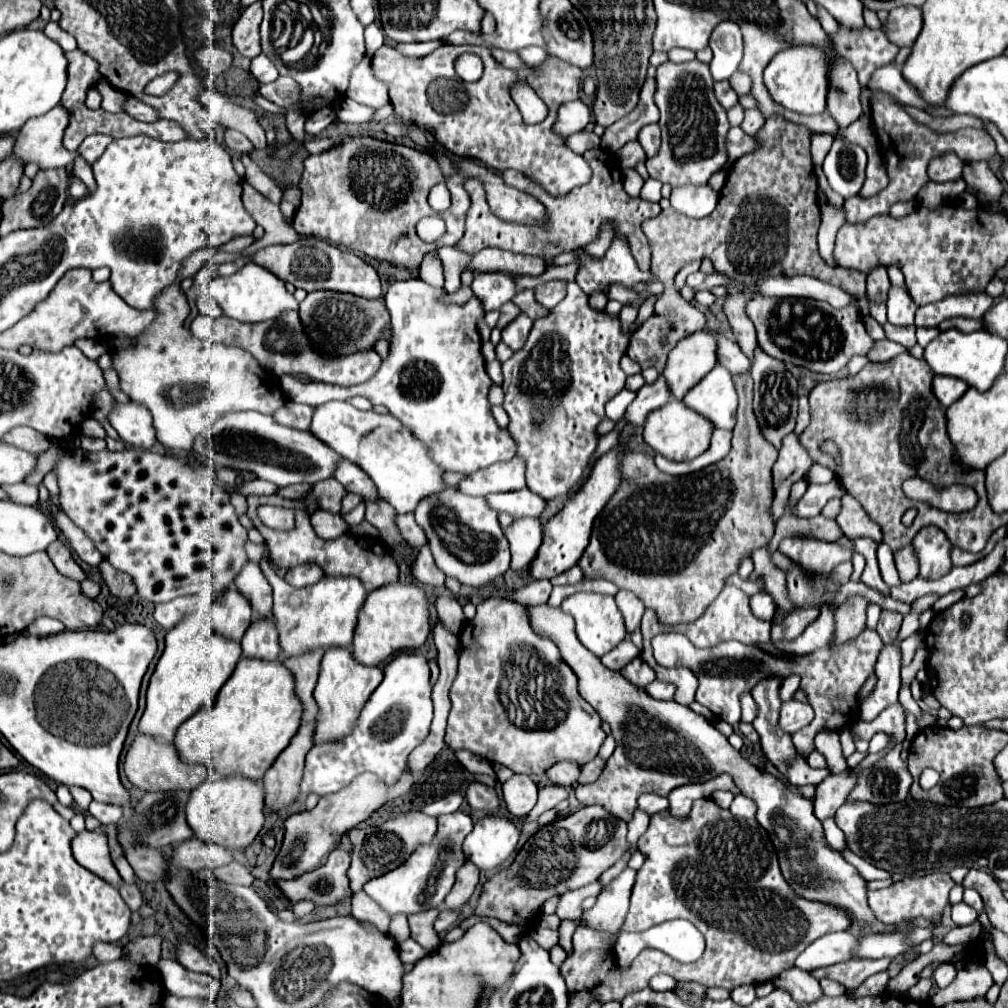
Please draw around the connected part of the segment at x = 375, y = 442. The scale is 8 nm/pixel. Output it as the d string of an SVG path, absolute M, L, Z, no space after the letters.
M325 402L325 404L313 408L309 432L313 432L315 438L325 442L337 454L341 454L343 458L347 458L349 462L353 462L361 470L365 470L369 474L369 478L375 482L381 498L385 502L389 502L397 510L397 514L413 512L421 498L441 490L445 484L443 482L443 470L429 458L425 446L421 446L421 442L417 442L417 438L413 438L413 434L409 434L409 430L405 430L405 426L401 426L401 422L397 422L397 418L393 418L391 414L381 416L381 414L375 414L373 410L361 412L347 402Z

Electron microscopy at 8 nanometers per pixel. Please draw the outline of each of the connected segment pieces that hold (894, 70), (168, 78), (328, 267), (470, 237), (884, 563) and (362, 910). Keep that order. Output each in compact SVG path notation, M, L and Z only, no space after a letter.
M883 66L881 70L877 70L869 82L871 90L881 90L885 94L889 94L891 98L915 106L915 108L927 108L929 104L919 96L919 92L903 78L901 70L897 66Z
M167 72L167 74L155 78L143 92L145 94L153 94L153 96L161 96L175 84L175 80L177 80L177 74L175 72Z
M307 236L299 238L293 244L281 246L267 246L251 256L251 260L269 272L273 272L283 282L291 282L295 288L303 288L307 292L313 290L335 290L335 292L349 292L361 298L379 298L383 296L379 274L371 264L361 260L349 250L339 250L325 240Z
M593 148L593 150L587 150L583 154L583 158L589 162L589 166L593 170L593 176L587 184L583 184L579 188L573 188L565 196L551 196L537 182L517 170L507 169L501 174L506 184L532 194L545 206L549 220L547 220L547 226L543 230L537 228L537 226L515 226L511 222L505 222L505 220L493 216L489 212L483 186L477 180L467 180L465 188L471 194L471 208L467 212L465 236L461 238L461 242L457 246L461 250L469 252L469 254L477 254L483 248L501 248L501 250L511 250L511 252L519 252L519 254L541 256L543 260L553 264L555 256L559 256L563 252L569 252L569 250L583 248L585 244L593 242L599 236L599 230L605 222L613 222L615 224L615 236L627 238L639 268L649 270L651 245L643 230L641 230L641 222L647 220L647 218L653 218L661 212L659 202L647 202L647 200L641 200L641 198L631 198L623 190L621 168L617 166L615 156L609 154L607 150Z
M879 544L877 558L879 558L879 569L884 582L889 587L899 586L901 580L895 566L893 553L885 544Z
M365 892L353 894L353 912L351 914L361 922L369 922L369 924L377 926L381 932L387 932L387 928L389 928L389 914L385 910L381 910L379 904L373 902Z

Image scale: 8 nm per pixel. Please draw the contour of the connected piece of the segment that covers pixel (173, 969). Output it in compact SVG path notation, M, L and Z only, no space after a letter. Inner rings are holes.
M159 960L157 970L163 974L163 988L167 994L179 998L197 998L213 1001L217 998L221 982L209 976L185 970L175 960Z

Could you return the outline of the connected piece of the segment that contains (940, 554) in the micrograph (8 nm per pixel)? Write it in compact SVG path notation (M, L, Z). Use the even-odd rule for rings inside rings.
M937 526L921 528L917 532L917 536L913 538L911 546L919 560L919 578L936 580L951 571L953 565L949 554L951 554L952 544L941 528L937 528ZM935 563L937 564L937 578L934 578Z

